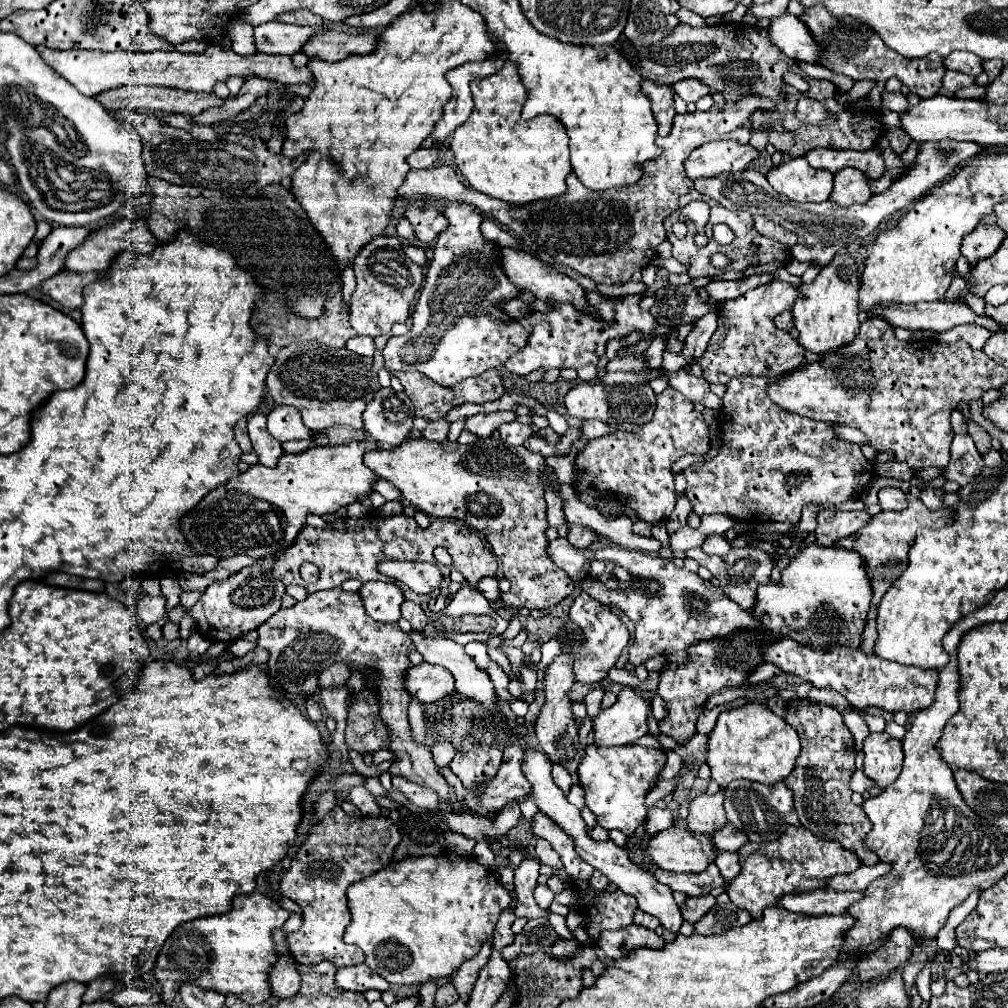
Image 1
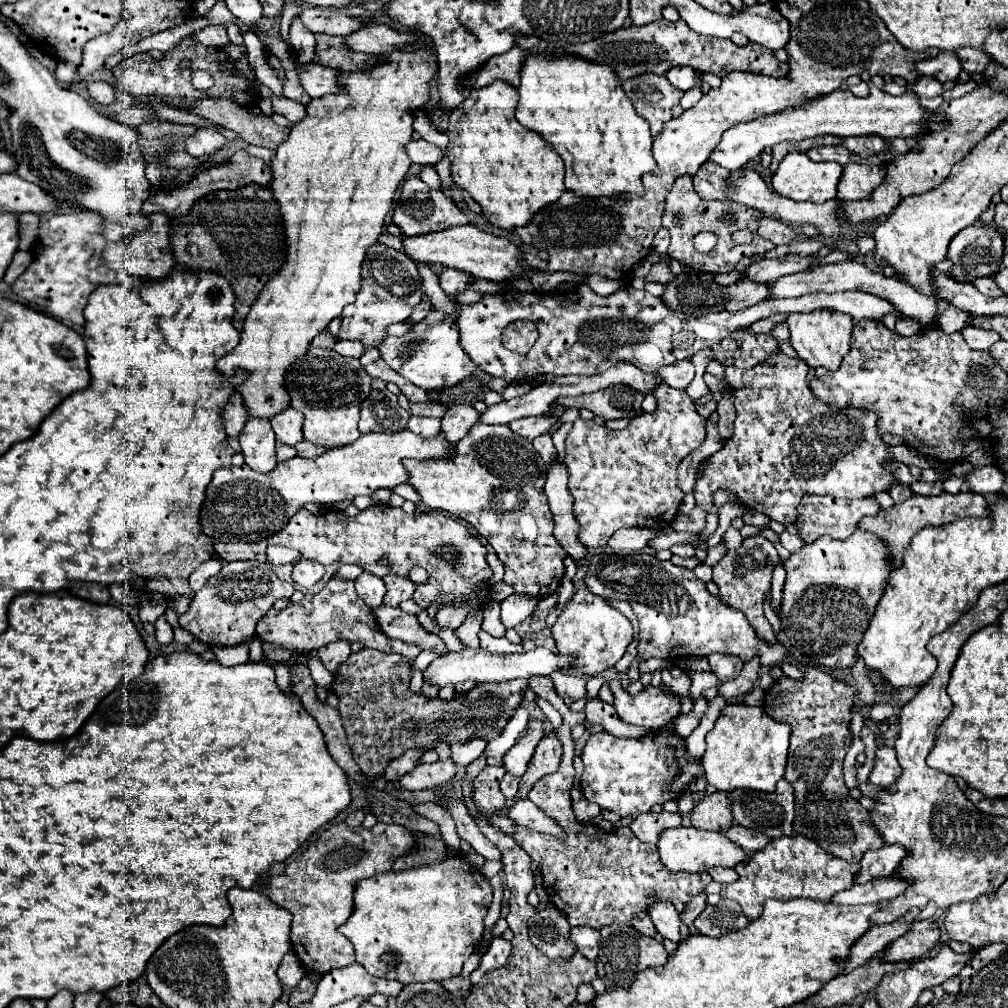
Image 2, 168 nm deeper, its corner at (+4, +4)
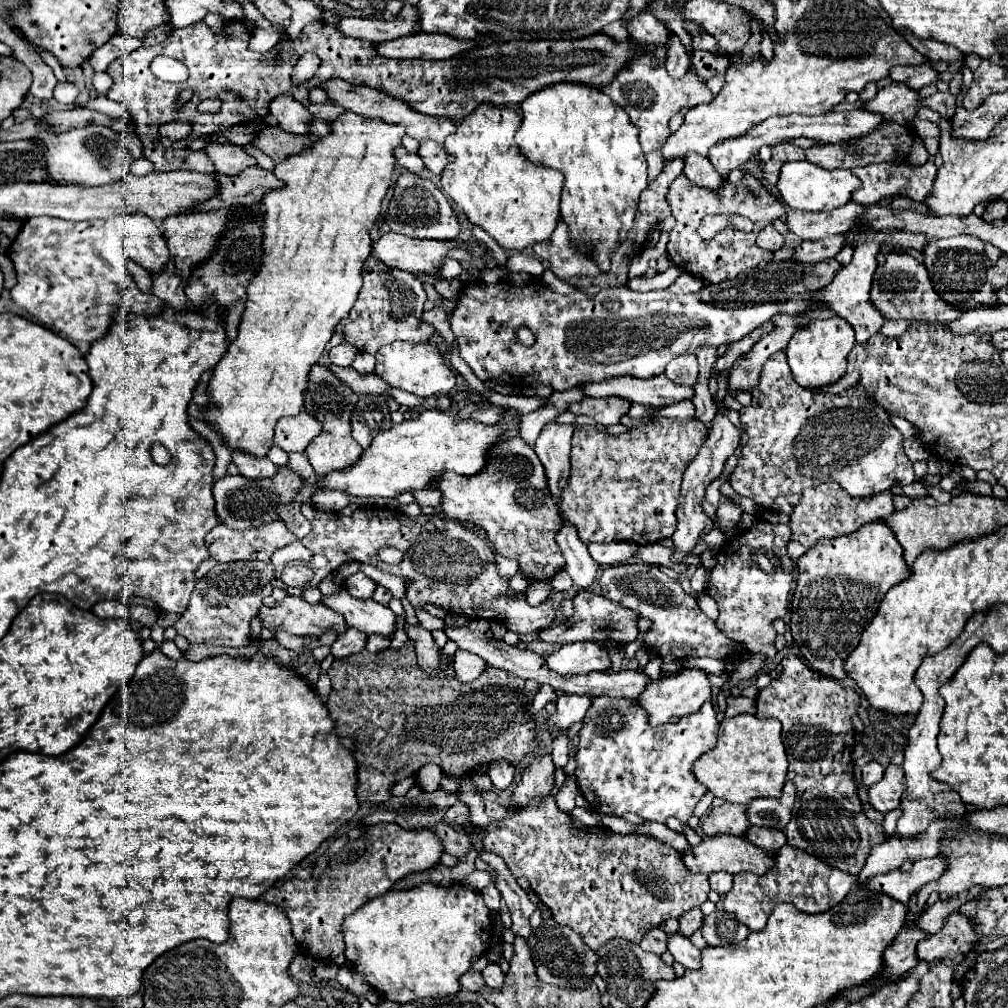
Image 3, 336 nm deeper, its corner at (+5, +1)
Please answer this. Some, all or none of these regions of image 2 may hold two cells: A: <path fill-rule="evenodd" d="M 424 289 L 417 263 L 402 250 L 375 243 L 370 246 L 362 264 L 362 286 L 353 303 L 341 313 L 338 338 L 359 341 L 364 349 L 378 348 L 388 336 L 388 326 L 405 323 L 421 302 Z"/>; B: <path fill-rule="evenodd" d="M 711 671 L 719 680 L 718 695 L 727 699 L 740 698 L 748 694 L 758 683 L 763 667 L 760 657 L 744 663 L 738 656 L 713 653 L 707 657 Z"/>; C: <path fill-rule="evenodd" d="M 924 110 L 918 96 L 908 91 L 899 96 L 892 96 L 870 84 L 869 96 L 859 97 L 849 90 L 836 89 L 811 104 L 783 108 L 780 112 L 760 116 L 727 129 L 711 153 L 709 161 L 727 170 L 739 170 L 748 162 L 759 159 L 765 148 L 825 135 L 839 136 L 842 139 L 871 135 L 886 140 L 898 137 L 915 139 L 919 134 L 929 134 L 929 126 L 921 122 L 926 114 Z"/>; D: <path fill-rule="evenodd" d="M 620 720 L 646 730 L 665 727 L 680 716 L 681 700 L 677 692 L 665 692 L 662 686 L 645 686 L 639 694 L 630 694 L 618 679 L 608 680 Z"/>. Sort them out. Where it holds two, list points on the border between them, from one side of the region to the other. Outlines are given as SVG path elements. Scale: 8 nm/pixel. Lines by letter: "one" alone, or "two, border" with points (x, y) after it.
A: one
B: two, border (744, 663), (735, 677), (720, 683)
C: one
D: one

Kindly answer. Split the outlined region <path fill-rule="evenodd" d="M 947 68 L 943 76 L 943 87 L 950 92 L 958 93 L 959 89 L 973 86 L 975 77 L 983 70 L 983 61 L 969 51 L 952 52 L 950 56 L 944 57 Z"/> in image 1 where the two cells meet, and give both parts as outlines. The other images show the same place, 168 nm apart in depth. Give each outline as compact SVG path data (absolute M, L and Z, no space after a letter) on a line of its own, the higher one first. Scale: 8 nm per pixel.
M969 51L952 52L950 56L944 57L944 63L949 70L964 72L964 74L969 74L974 77L984 72L983 61Z
M949 70L943 76L943 87L950 92L958 93L959 89L973 86L975 84L975 77L964 72L956 72L956 70Z

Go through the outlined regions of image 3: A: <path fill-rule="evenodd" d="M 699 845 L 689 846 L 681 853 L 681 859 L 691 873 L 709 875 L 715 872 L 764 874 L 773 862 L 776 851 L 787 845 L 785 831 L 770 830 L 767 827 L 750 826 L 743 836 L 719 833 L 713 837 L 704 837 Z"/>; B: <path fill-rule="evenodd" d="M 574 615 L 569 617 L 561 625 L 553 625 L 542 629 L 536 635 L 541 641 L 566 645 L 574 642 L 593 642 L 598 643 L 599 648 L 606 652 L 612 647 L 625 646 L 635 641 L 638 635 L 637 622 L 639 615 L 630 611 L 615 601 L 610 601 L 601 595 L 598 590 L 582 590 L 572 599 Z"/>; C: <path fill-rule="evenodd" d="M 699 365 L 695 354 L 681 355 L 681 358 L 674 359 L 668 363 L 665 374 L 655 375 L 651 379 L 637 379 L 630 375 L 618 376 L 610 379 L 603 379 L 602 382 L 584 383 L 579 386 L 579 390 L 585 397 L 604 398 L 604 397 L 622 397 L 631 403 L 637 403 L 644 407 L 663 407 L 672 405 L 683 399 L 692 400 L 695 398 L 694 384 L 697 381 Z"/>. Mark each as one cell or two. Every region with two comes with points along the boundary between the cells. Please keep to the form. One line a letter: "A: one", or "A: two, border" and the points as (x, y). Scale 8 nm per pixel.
A: two, border (742, 838), (762, 849), (774, 852)
B: one
C: two, border (664, 374), (679, 385), (693, 388)

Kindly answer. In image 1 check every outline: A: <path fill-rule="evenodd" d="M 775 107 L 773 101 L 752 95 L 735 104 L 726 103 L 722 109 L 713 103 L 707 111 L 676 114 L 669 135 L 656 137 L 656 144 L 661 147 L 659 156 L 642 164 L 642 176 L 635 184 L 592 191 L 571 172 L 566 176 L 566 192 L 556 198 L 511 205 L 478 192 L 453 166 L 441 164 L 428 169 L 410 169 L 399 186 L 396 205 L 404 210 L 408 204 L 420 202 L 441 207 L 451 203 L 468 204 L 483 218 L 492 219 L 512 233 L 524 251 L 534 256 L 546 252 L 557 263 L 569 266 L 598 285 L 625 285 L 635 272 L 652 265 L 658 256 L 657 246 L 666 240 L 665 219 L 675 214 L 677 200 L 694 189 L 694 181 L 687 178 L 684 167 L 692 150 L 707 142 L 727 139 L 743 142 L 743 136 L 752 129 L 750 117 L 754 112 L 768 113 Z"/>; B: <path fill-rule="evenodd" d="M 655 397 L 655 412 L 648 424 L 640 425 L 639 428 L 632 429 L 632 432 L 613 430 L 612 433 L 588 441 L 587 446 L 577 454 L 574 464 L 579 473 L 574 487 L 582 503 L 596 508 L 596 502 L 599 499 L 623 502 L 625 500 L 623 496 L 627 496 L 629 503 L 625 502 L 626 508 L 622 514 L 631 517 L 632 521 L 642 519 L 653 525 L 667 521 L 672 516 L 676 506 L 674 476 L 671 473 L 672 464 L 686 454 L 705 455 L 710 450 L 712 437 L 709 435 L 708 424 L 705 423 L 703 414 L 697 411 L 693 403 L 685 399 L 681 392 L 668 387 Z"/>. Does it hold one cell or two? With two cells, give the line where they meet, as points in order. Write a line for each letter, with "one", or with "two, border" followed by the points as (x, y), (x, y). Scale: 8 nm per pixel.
A: one
B: one

